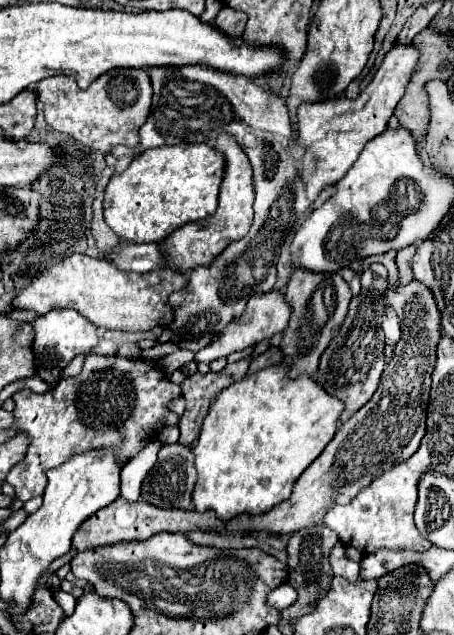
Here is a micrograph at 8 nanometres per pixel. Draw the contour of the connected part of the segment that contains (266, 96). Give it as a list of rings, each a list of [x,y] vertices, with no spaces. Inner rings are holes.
[[[394,44],[394,48],[384,56],[378,72],[374,74],[372,82],[360,92],[358,98],[344,98],[344,94],[326,98],[320,102],[302,102],[298,108],[298,122],[296,126],[290,120],[290,112],[286,106],[286,98],[262,88],[254,80],[244,80],[244,76],[220,76],[220,72],[212,72],[208,66],[184,66],[184,68],[150,68],[150,78],[154,86],[154,100],[152,110],[146,124],[140,128],[140,144],[136,148],[118,146],[112,150],[116,158],[126,154],[138,156],[140,152],[156,146],[178,146],[182,142],[192,144],[214,144],[220,132],[230,134],[242,146],[250,164],[254,168],[254,188],[256,188],[256,202],[254,202],[254,222],[250,232],[232,244],[226,246],[222,254],[218,254],[208,266],[198,266],[192,270],[188,284],[184,290],[174,292],[170,296],[170,304],[174,310],[174,340],[180,342],[182,348],[198,352],[206,344],[212,342],[212,336],[220,332],[232,318],[240,316],[256,292],[268,292],[274,288],[276,282],[276,262],[280,258],[280,246],[284,244],[292,224],[300,220],[306,210],[318,200],[320,192],[336,184],[358,160],[362,148],[368,140],[378,136],[386,130],[390,116],[394,114],[396,104],[406,92],[406,86],[414,74],[416,62],[420,58],[420,48],[414,44]]]

